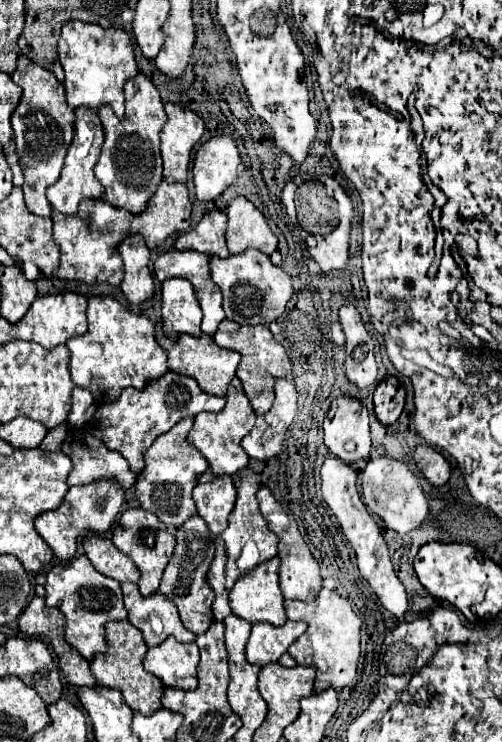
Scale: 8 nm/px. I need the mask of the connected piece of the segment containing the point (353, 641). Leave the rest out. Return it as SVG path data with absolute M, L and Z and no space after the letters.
M321 589L315 601L305 603L299 599L285 599L285 611L287 619L295 621L307 621L309 629L305 635L301 635L291 647L289 655L299 665L309 665L317 669L315 679L315 693L323 691L325 687L345 687L357 677L357 661L359 661L359 631L361 621L351 609L349 601L343 599L339 593Z

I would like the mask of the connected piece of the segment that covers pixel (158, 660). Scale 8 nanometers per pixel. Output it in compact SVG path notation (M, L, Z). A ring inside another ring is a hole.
M167 637L161 645L149 647L145 669L157 675L165 687L195 689L199 649L195 643L179 643L175 637Z

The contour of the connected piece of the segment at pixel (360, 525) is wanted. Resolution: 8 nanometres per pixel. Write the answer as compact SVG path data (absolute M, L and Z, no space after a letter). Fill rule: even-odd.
M327 457L323 467L321 467L321 493L325 503L331 507L333 515L337 517L347 541L351 543L351 547L355 549L357 555L357 565L361 575L369 581L371 589L375 591L375 595L379 597L381 605L395 617L403 617L407 613L407 593L405 587L401 585L399 577L393 571L391 559L389 559L389 551L387 551L387 543L381 535L379 525L375 523L375 519L369 515L367 507L363 505L359 491L357 491L357 473L351 465L339 461L337 457Z

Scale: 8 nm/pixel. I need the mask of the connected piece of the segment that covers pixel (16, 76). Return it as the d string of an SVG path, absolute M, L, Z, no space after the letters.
M19 55L17 69L11 77L17 85L23 87L21 103L17 105L17 109L11 115L11 125L15 131L19 163L21 163L23 175L25 175L25 183L23 183L25 203L31 213L49 217L51 207L47 203L45 189L59 179L59 173L63 167L63 157L73 139L75 113L73 113L73 107L69 107L69 103L65 99L63 83L57 81L57 77L53 73L49 73L47 69L43 69L41 65L29 61L29 57Z

